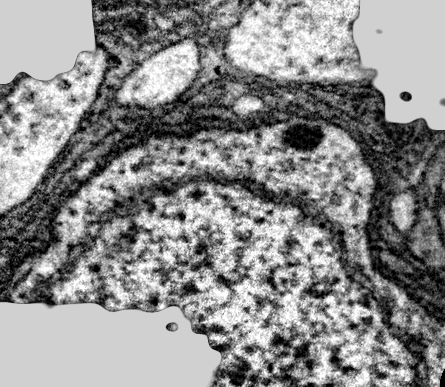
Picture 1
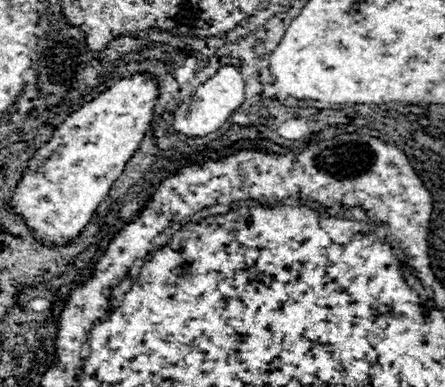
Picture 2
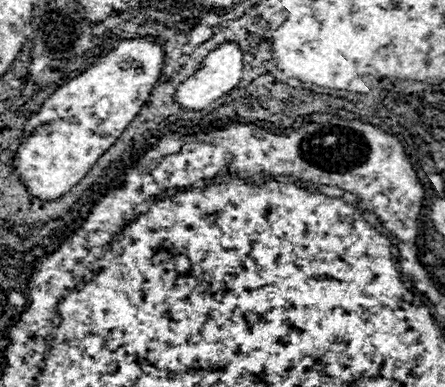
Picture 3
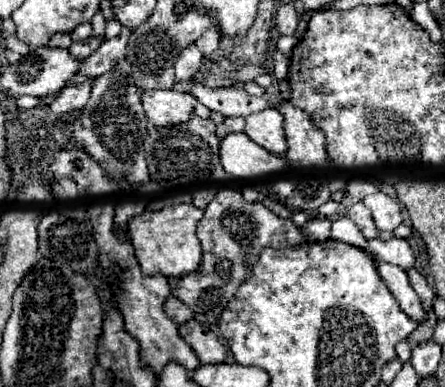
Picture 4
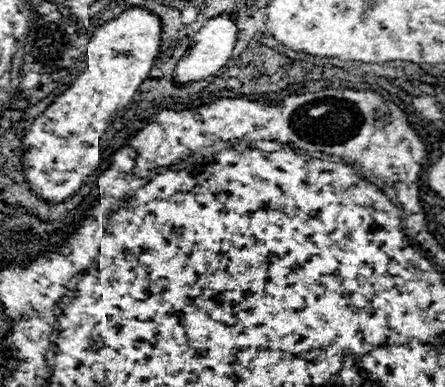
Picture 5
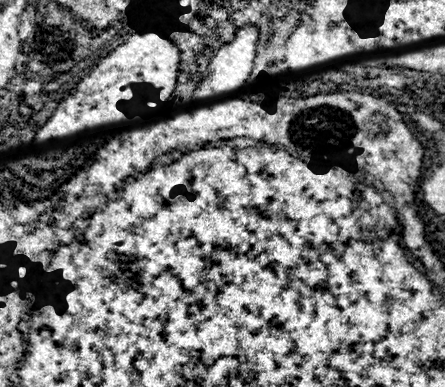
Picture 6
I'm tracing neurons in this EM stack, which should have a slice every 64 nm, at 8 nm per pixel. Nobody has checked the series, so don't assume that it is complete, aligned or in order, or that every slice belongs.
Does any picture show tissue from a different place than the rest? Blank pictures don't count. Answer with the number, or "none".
4

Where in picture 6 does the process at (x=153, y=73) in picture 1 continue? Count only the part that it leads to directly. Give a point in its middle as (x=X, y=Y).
(x=232, y=66)

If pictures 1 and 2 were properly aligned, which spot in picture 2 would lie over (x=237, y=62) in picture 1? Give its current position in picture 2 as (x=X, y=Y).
(x=277, y=91)

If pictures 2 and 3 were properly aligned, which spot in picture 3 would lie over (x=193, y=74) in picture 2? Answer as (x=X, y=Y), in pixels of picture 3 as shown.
(x=188, y=54)

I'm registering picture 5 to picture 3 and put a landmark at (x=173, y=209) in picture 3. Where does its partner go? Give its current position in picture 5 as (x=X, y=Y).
(x=170, y=192)

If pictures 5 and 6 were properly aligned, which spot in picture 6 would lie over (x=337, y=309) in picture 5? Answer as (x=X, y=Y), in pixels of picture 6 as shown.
(x=326, y=326)

